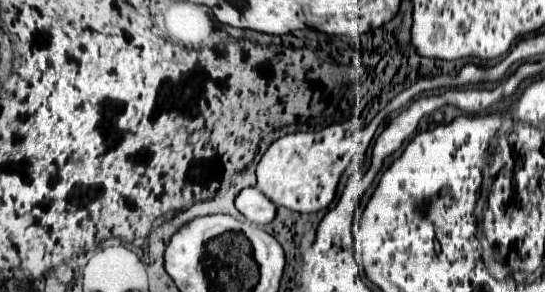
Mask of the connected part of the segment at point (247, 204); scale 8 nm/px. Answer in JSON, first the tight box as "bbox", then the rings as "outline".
{"bbox":[235,187,277,225],"outline":[[[247,187],[239,191],[235,199],[235,207],[247,221],[253,221],[257,225],[271,223],[277,211],[277,207],[257,187]]]}

